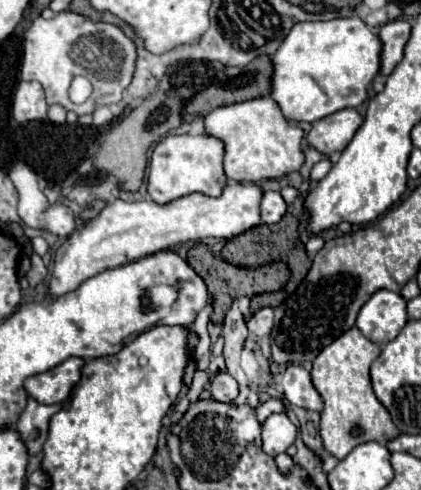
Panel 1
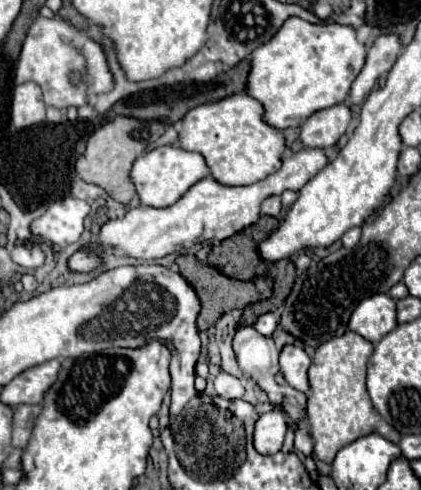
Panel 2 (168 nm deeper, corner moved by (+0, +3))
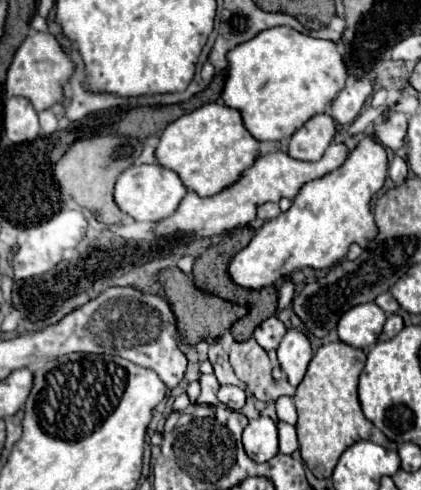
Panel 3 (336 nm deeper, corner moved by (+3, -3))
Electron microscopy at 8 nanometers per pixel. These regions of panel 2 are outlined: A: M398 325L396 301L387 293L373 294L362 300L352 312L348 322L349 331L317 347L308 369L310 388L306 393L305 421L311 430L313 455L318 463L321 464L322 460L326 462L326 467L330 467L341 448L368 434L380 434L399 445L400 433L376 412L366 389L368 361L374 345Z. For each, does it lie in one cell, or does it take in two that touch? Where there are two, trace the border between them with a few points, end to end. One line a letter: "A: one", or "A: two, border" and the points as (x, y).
A: two, border (349, 331), (359, 333), (373, 346)

